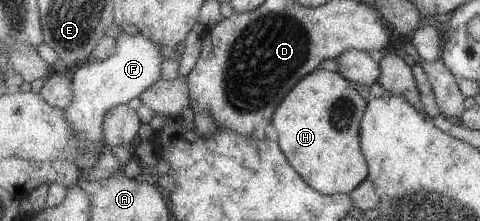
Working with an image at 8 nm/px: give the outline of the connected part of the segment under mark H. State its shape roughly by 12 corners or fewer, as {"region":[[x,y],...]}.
{"region":[[317,69],[275,111],[293,168],[321,194],[370,175],[369,99]]}

